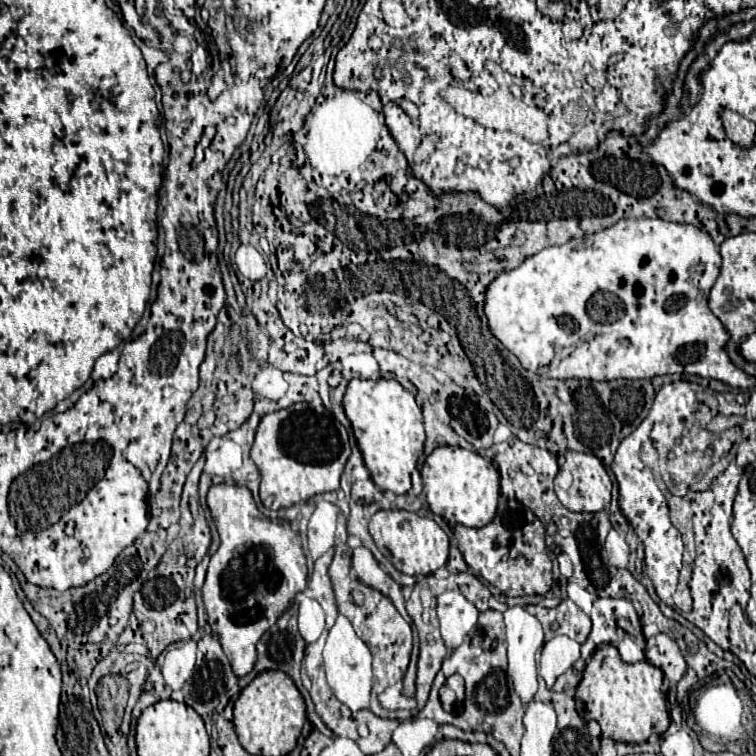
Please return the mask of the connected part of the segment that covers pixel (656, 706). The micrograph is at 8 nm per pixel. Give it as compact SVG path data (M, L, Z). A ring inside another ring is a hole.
M612 644L600 646L600 650L596 650L592 658L588 660L582 682L576 688L576 710L584 720L596 720L602 728L604 738L614 738L616 742L626 742L626 744L640 744L640 742L646 742L652 734L658 734L658 736L664 734L670 724L666 694L662 686L664 686L664 674L660 668L652 666L646 660L628 664L620 658L618 650Z

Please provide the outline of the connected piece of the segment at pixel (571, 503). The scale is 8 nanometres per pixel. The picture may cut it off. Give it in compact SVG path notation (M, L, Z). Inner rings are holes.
M566 452L566 462L562 464L556 480L554 480L554 490L558 500L572 512L598 512L604 510L606 504L610 504L610 490L612 490L612 482L608 472L604 470L602 462L594 456L594 454L584 454L584 452ZM570 478L570 486L568 484Z

